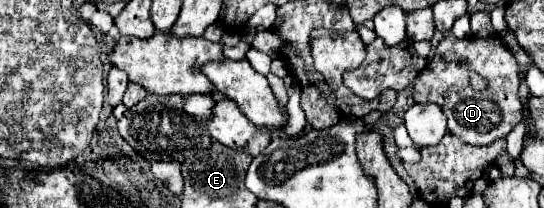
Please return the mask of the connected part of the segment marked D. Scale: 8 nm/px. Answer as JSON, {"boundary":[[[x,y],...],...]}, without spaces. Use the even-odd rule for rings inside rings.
{"boundary":[[[448,33],[440,43],[438,43],[438,47],[434,49],[434,55],[432,55],[432,59],[428,61],[428,67],[420,73],[420,77],[416,79],[416,83],[414,83],[414,93],[412,93],[412,97],[414,97],[414,101],[416,103],[436,103],[436,105],[440,105],[442,107],[442,111],[444,111],[444,115],[448,117],[448,131],[452,133],[452,135],[456,135],[456,137],[460,137],[464,143],[468,143],[468,145],[476,145],[476,147],[480,147],[480,145],[490,145],[494,139],[498,139],[498,137],[506,137],[520,121],[522,121],[522,105],[520,105],[520,101],[518,101],[518,63],[516,63],[516,59],[512,57],[512,53],[504,47],[504,43],[502,43],[502,39],[498,37],[498,35],[494,35],[494,37],[490,37],[490,39],[478,39],[478,37],[468,37],[468,39],[456,39],[452,33]],[[468,69],[469,75],[470,71],[474,70],[475,73],[478,73],[484,79],[488,79],[490,81],[490,85],[488,85],[488,89],[484,91],[484,93],[474,93],[474,89],[468,85]]]}

